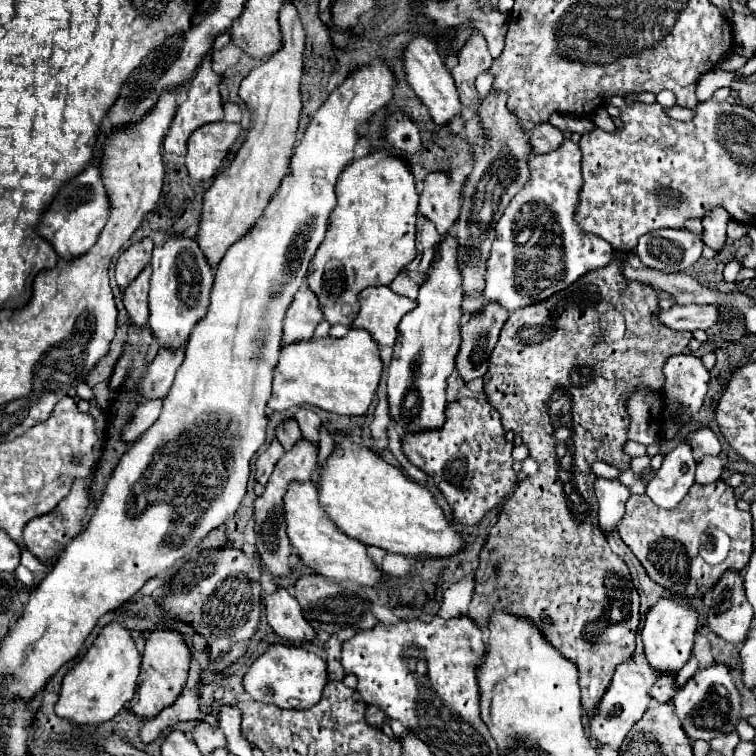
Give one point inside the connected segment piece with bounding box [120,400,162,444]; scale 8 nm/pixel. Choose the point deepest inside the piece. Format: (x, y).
(145, 415)

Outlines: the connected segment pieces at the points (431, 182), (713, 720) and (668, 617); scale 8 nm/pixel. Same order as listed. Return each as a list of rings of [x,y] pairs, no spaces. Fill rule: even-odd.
[[[442,172],[428,174],[418,210],[436,224],[438,234],[448,234],[460,212],[460,184]]]
[[[712,664],[706,670],[698,670],[674,696],[674,714],[680,718],[682,728],[690,740],[714,740],[726,732],[736,730],[740,722],[740,694],[732,682],[730,668],[726,664]]]
[[[662,598],[658,604],[646,614],[644,628],[642,628],[642,642],[644,642],[644,656],[652,670],[660,674],[676,674],[688,662],[694,636],[696,636],[698,614],[688,604],[678,604],[674,600]]]

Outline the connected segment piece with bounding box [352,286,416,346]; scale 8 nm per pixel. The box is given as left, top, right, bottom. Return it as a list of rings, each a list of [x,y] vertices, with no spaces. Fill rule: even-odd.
[[[372,286],[360,292],[360,314],[352,328],[362,328],[382,346],[394,346],[398,336],[398,322],[404,314],[416,308],[416,302],[394,294],[388,286]]]

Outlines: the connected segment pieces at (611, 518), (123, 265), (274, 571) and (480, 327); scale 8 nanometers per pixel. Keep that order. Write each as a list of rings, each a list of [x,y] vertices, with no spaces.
[[[598,478],[594,494],[598,498],[598,518],[600,518],[600,530],[612,532],[624,516],[624,504],[628,496],[632,494],[618,478]]]
[[[144,238],[122,252],[122,256],[118,258],[118,264],[116,264],[116,282],[118,282],[120,290],[128,288],[128,284],[144,270],[144,266],[150,262],[152,250],[154,250],[152,240]]]
[[[300,440],[290,452],[284,452],[282,460],[276,464],[264,494],[258,496],[254,500],[254,530],[256,530],[256,550],[260,554],[262,564],[270,570],[270,574],[274,578],[282,578],[282,576],[290,576],[292,572],[292,564],[290,564],[290,556],[292,552],[292,544],[290,538],[286,534],[286,520],[284,520],[284,494],[288,490],[288,486],[292,482],[306,482],[310,480],[310,474],[316,468],[316,458],[318,458],[318,448],[314,444],[310,444],[308,440]]]
[[[488,302],[480,316],[472,316],[468,320],[468,324],[462,326],[462,344],[460,344],[460,352],[456,356],[456,370],[464,382],[470,382],[474,378],[482,378],[486,374],[490,352],[494,350],[494,346],[498,342],[498,334],[500,334],[506,320],[508,320],[508,312],[502,310],[500,304]]]

